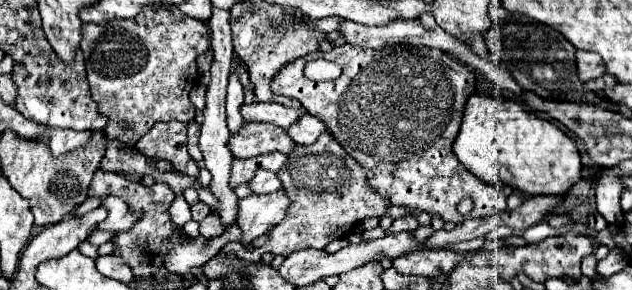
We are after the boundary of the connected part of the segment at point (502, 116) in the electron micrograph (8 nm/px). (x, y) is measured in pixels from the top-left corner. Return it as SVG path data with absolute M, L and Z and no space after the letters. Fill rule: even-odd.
M473 93L465 103L461 131L453 143L455 157L487 183L503 181L527 195L567 193L581 179L581 155L573 139L543 117L529 117L513 99Z

